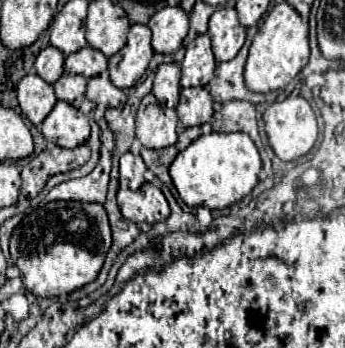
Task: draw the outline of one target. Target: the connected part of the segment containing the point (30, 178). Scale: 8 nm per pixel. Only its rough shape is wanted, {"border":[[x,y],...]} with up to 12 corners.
{"border":[[88,144],[50,146],[24,166],[20,192],[34,198],[50,176],[90,160]]}

